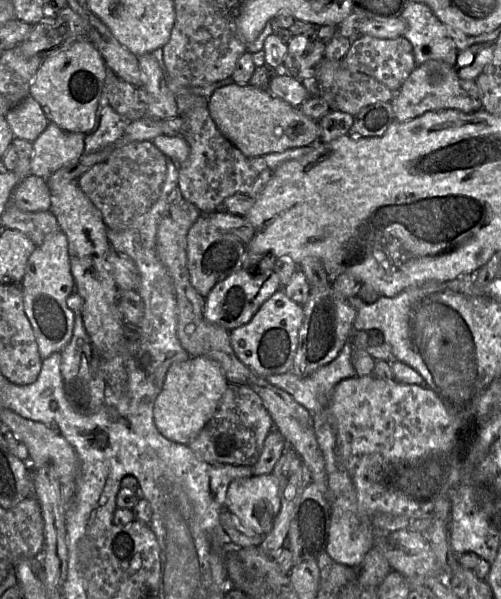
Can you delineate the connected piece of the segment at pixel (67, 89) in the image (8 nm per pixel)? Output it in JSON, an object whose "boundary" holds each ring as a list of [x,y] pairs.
{"boundary":[[[78,39],[43,58],[29,94],[41,106],[48,122],[67,131],[86,134],[94,123],[106,71],[106,64],[93,44],[88,39]]]}

